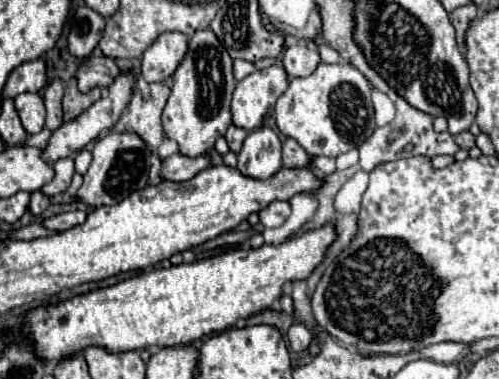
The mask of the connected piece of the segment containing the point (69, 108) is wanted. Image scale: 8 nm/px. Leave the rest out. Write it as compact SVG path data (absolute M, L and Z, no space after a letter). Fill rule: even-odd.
M75 77L67 83L67 89L65 89L65 97L63 97L63 117L65 121L71 121L75 117L79 117L85 109L89 109L97 99L101 97L101 89L95 87L91 89L89 93L81 93L77 89L77 81Z

